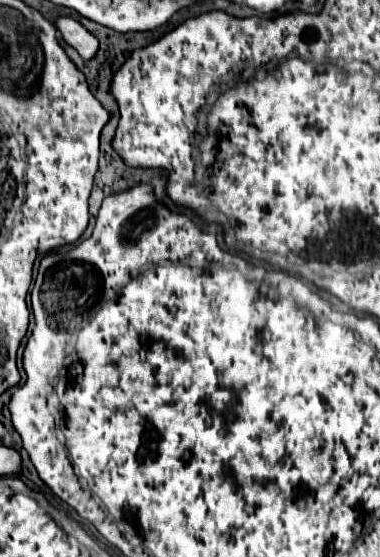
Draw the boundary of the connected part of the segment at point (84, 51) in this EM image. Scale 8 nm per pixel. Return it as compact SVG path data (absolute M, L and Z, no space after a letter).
M59 17L57 19L57 29L61 31L61 37L67 45L77 49L77 53L83 57L83 61L91 61L97 55L99 43L95 35L91 35L79 21L71 17Z

